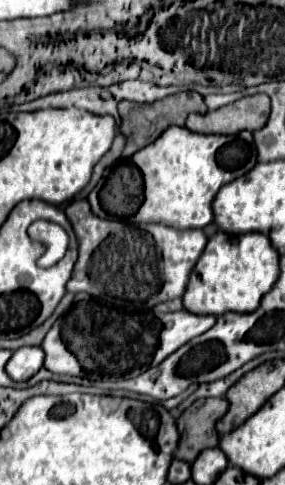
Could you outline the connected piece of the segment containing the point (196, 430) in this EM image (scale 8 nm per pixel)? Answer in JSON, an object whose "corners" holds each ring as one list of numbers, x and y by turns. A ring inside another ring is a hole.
{"corners":[[206,398,204,402,198,400,190,408,188,414,178,416,178,430,180,430,180,446,176,458,186,460,192,464,196,456,208,446,208,434,216,428,216,422,228,412,226,398]]}

